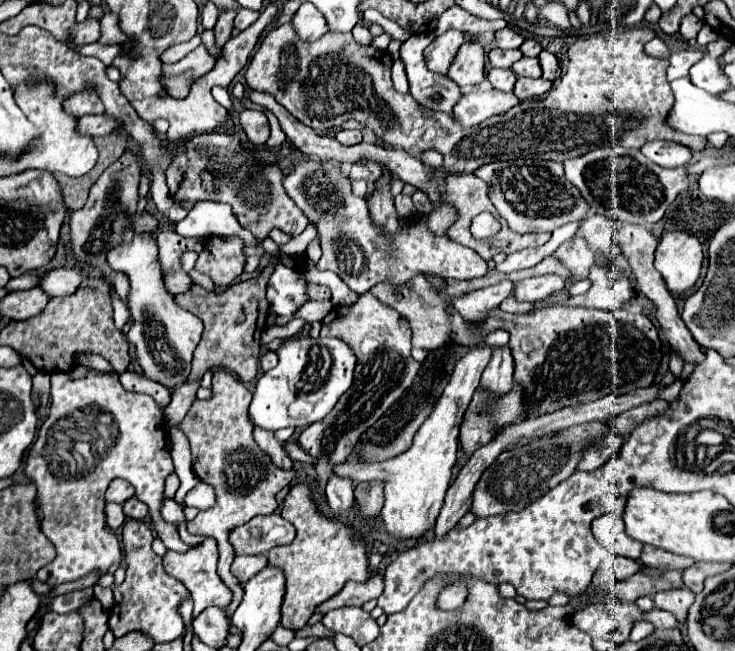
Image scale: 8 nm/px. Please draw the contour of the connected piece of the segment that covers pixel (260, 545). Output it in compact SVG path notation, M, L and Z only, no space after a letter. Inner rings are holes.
M278 513L256 515L248 523L234 527L228 533L228 541L234 547L234 555L260 555L268 553L276 545L288 545L294 539L294 527Z

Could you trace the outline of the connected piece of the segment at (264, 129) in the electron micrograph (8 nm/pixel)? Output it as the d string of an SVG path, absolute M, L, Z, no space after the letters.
M244 109L240 113L240 127L252 145L256 145L256 147L266 145L266 141L270 137L270 125L268 125L268 119L264 113Z

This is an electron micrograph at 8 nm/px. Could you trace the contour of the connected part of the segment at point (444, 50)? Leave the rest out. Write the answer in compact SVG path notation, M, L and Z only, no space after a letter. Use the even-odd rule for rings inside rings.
M448 29L446 33L438 35L430 47L424 51L426 65L436 73L448 73L448 65L454 59L458 47L462 45L464 35L460 31Z

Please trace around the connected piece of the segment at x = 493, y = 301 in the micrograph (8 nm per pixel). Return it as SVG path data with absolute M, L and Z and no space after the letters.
M504 279L492 287L472 291L462 297L454 297L454 307L458 307L460 315L468 323L484 323L484 317L498 309L500 303L514 291L514 283L510 279Z

